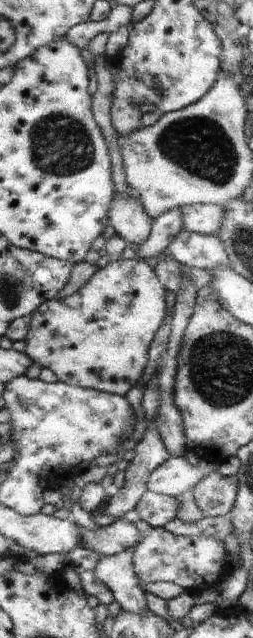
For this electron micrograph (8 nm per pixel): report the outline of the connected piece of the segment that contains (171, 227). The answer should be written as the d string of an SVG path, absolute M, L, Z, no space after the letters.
M174 209L155 218L153 232L148 240L139 246L138 259L143 261L144 258L154 258L163 253L172 244L172 240L183 231L184 223L180 209Z

